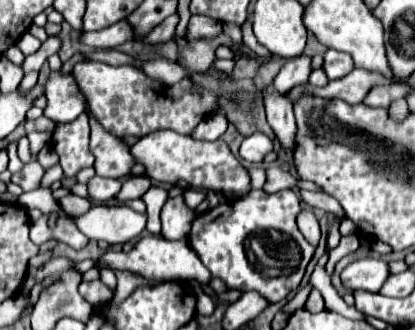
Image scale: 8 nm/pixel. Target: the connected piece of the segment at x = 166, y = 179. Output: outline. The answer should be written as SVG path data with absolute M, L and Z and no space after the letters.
M154 131L152 135L146 135L136 145L132 145L132 155L146 167L148 175L160 183L174 185L180 179L194 189L218 191L222 195L228 195L230 199L242 199L252 189L248 171L230 153L228 145L222 139L194 141L192 137L180 135L176 131Z

